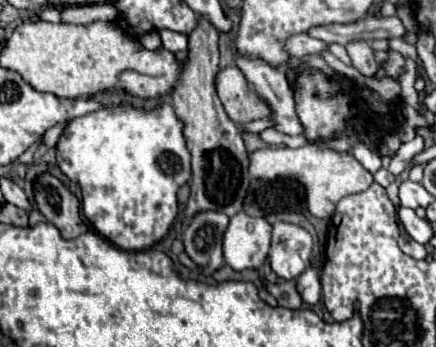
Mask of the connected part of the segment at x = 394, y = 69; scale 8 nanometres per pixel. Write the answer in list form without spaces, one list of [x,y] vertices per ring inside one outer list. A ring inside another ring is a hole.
[[[389,50],[389,60],[387,60],[387,64],[385,64],[385,66],[381,66],[381,68],[379,68],[377,78],[383,78],[383,76],[397,78],[397,76],[403,72],[403,68],[405,68],[405,58],[403,58],[401,54],[397,54],[397,52],[391,52],[391,50]]]

